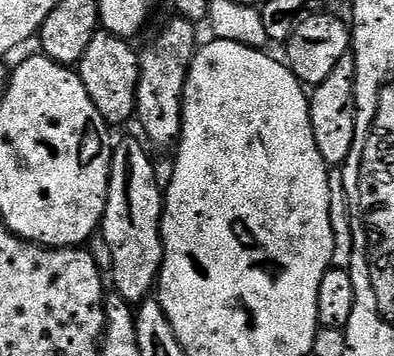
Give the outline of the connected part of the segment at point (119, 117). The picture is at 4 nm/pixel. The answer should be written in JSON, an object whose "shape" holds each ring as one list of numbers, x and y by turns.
{"shape":[[99,33,92,37,88,49,84,49,84,57,76,70,78,76,84,81,84,89,88,89,88,97,92,97,92,105,104,117,108,125,126,123,135,118,138,110,138,78,140,58,137,50,130,48,131,44,118,35]]}

